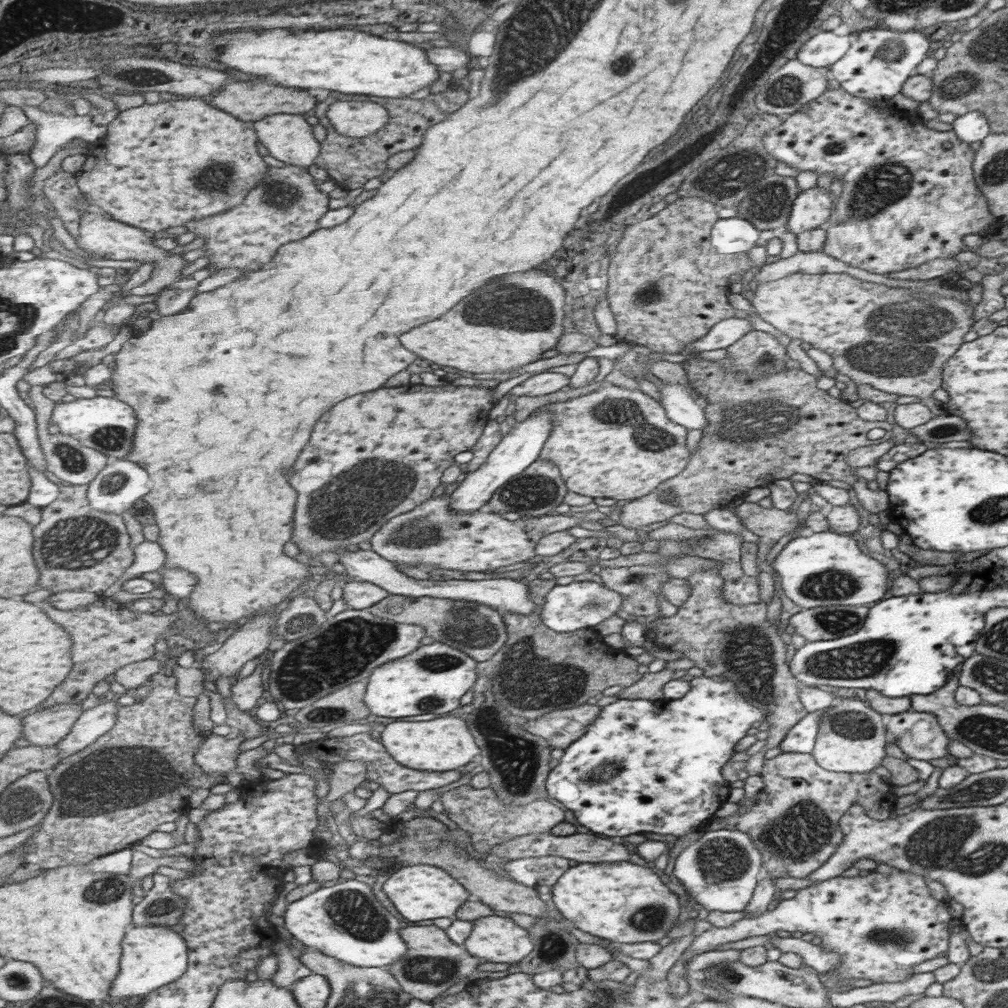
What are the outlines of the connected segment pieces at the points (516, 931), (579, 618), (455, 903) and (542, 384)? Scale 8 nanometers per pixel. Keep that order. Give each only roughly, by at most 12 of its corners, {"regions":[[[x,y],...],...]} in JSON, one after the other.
{"regions":[[[483,916],[466,949],[485,963],[519,963],[535,947],[510,918]],[[593,581],[555,585],[540,617],[558,633],[613,616],[621,596]],[[431,865],[395,871],[382,891],[406,921],[453,918],[469,891]],[[545,371],[527,378],[509,393],[543,396],[567,388],[570,378]]]}

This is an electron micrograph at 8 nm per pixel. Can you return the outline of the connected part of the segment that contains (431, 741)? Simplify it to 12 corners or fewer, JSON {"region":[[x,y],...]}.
{"region":[[457,716],[381,726],[399,764],[449,772],[480,753]]}

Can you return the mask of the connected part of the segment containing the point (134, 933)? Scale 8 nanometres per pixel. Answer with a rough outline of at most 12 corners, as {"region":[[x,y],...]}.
{"region":[[164,925],[124,938],[115,1003],[146,996],[188,970],[189,946]]}

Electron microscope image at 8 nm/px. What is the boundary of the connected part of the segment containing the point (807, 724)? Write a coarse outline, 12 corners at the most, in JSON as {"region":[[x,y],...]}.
{"region":[[822,709],[807,713],[778,744],[781,752],[810,753]]}

